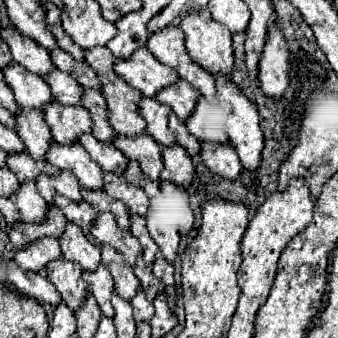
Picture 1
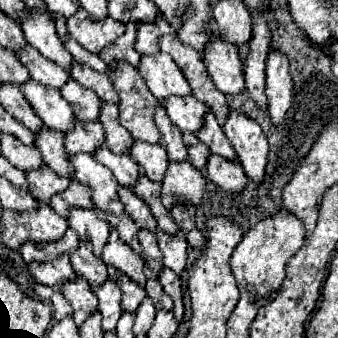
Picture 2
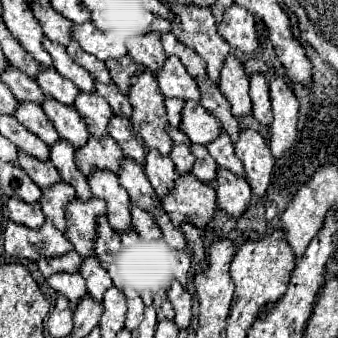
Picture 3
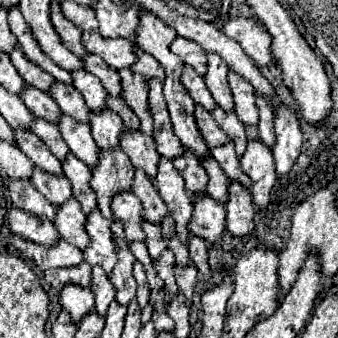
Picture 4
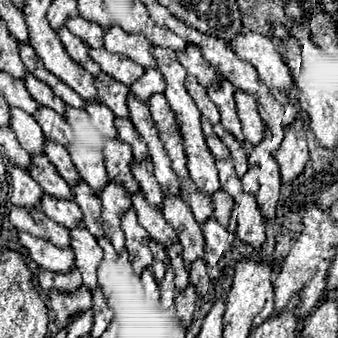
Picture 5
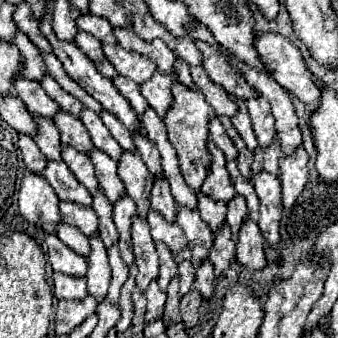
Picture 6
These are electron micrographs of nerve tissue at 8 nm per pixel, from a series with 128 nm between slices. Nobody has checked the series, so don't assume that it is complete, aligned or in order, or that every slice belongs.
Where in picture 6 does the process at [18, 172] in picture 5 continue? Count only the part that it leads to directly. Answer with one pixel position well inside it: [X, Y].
[39, 203]

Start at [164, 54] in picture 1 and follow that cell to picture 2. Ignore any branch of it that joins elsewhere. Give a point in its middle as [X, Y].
[190, 63]

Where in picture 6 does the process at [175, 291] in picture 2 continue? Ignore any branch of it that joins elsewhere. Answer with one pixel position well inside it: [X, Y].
[177, 333]

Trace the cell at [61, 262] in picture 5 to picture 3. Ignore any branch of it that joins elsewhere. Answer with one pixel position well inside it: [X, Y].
[30, 215]

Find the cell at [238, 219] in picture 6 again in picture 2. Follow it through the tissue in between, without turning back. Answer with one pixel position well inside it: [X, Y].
[199, 153]

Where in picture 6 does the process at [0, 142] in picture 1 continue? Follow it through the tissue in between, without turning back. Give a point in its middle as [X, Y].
[87, 222]

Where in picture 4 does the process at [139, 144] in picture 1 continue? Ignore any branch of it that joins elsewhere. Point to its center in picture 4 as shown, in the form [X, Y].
[171, 185]

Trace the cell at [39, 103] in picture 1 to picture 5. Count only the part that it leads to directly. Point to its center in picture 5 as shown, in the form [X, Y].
[91, 163]

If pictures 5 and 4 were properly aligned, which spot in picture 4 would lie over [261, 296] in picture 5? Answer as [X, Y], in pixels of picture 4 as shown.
[258, 304]

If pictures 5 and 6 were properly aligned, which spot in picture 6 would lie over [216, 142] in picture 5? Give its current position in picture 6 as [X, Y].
[219, 134]

